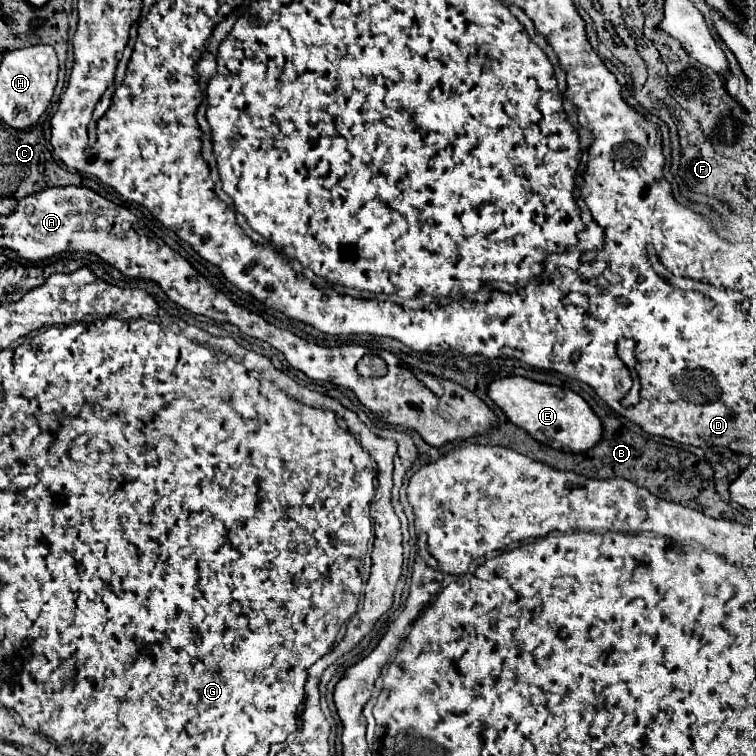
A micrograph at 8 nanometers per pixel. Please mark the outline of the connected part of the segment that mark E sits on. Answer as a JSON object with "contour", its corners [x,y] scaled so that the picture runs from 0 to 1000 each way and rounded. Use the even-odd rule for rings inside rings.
{"contour":[[[667,499],[646,509],[646,525],[667,544],[672,557],[693,567],[709,583],[751,597],[775,597],[788,589],[788,583],[796,581],[796,560],[780,536],[757,517],[743,517],[743,525],[735,520],[735,512],[696,499]]]}

